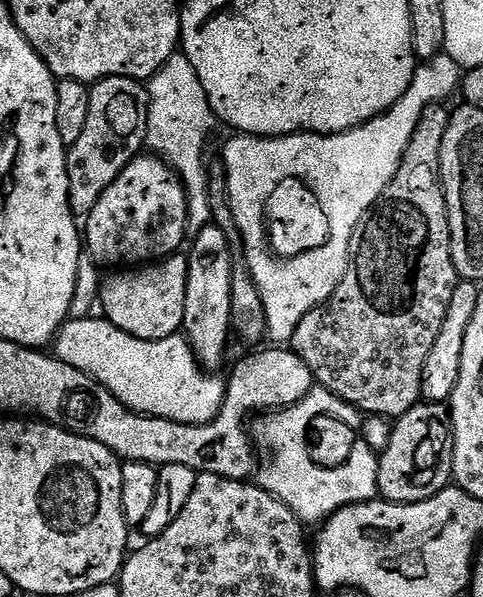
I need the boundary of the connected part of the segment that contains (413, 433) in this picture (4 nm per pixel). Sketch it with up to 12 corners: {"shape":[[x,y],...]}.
{"shape":[[420,402],[377,463],[389,503],[435,497],[453,477],[453,416]]}

